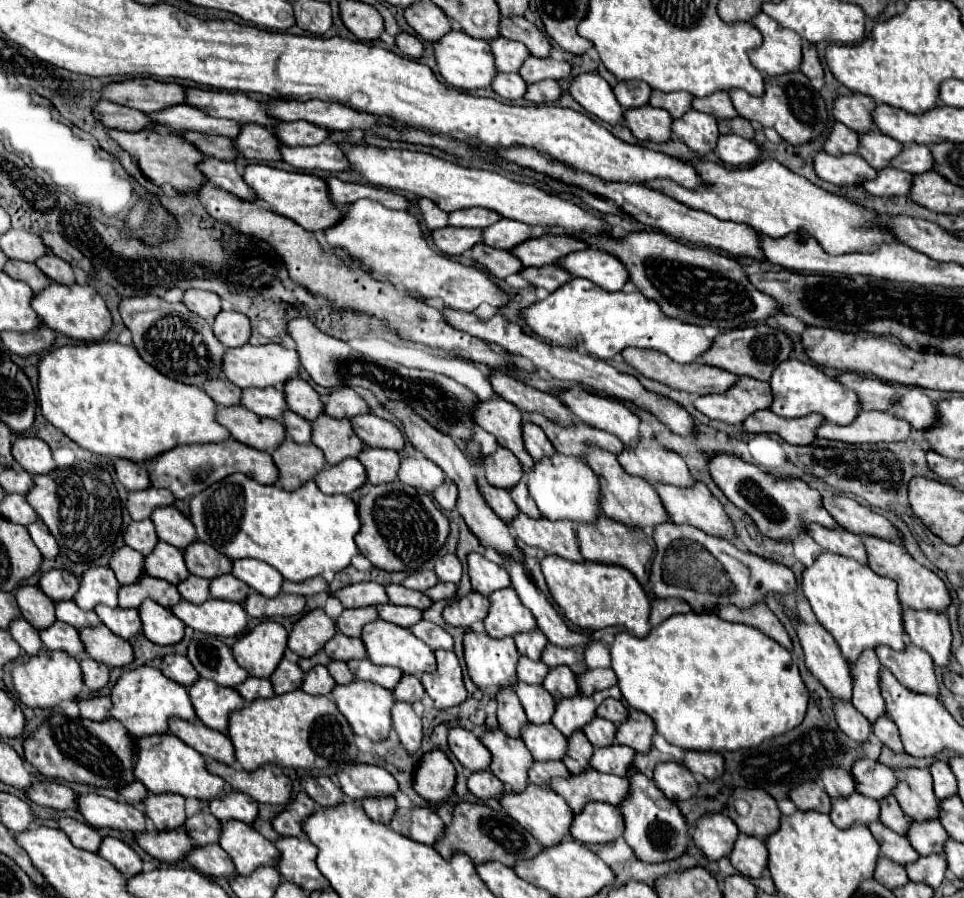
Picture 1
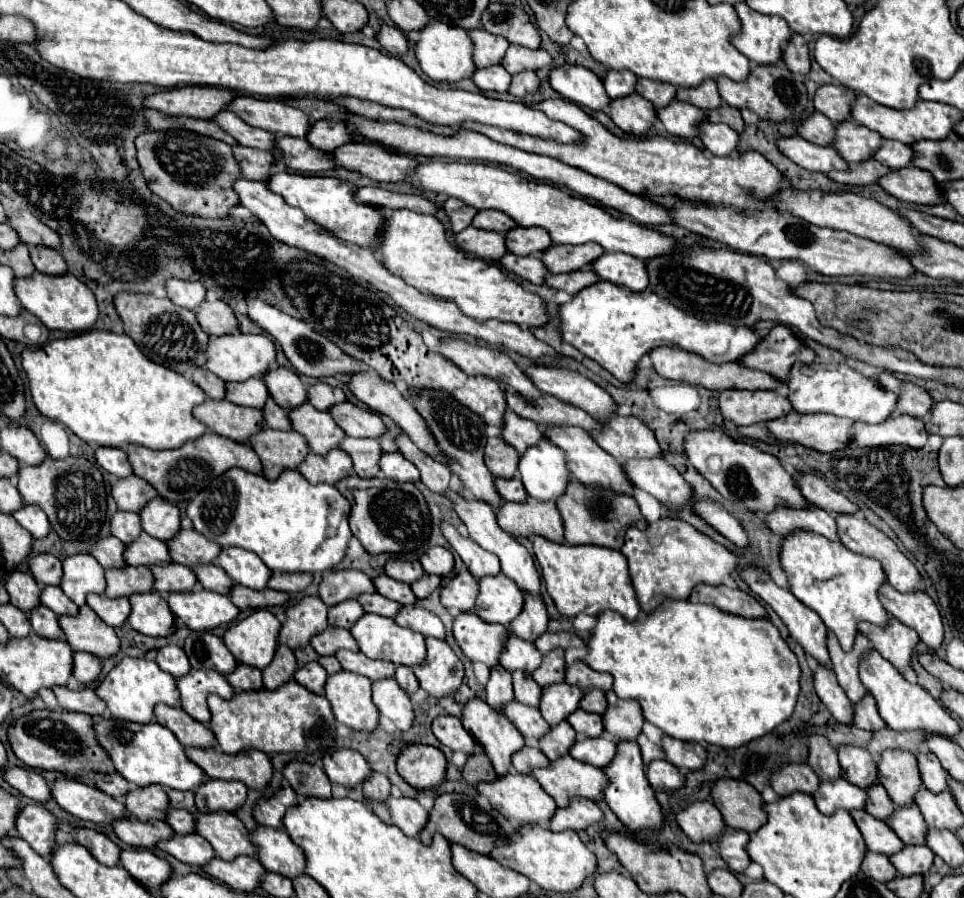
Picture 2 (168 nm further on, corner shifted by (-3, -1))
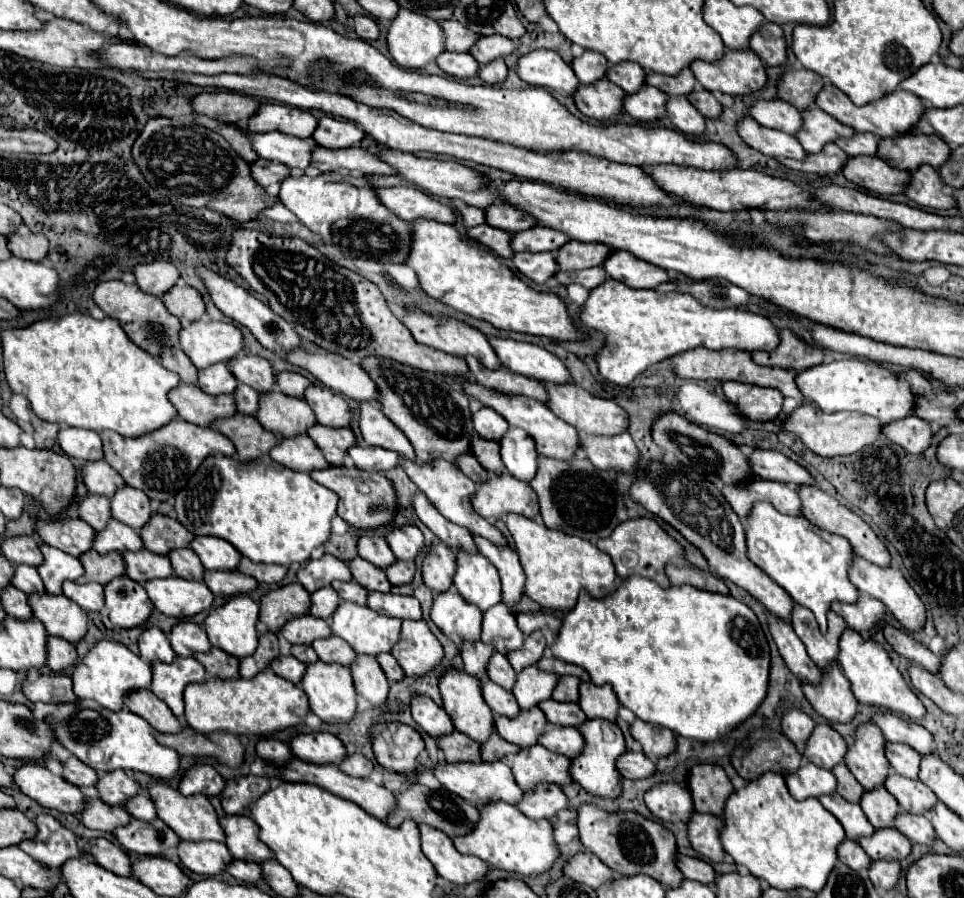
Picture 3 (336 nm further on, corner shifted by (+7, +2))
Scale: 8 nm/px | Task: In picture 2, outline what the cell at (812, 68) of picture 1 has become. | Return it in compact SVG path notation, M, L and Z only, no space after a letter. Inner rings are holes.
M794 33L792 39L788 41L784 49L784 63L792 73L802 73L802 75L810 73L810 51L802 35Z

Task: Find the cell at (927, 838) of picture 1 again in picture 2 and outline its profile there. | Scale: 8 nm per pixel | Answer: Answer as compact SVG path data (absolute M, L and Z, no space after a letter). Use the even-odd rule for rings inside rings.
M916 805L908 809L896 809L894 815L886 821L890 829L894 829L896 835L906 845L924 845L926 843L926 833L928 833L928 823L924 821L920 809Z

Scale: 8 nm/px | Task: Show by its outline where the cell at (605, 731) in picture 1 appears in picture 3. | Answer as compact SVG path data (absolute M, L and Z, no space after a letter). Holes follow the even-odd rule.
M542 700L538 708L544 712L546 720L550 724L558 726L578 726L582 720L586 720L586 714L582 714L580 706L574 702L556 702L556 700Z

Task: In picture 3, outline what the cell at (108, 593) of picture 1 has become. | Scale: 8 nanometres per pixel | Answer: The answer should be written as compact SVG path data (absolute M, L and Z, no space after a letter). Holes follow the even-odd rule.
M42 544L40 550L44 554L44 562L38 566L38 574L44 582L46 592L62 594L60 588L64 580L76 580L82 576L82 564L78 558L68 556L66 552L48 544Z

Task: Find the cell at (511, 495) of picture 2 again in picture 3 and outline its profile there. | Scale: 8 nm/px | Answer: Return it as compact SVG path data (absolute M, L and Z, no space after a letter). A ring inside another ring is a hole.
M466 452L466 454L460 454L458 458L456 458L456 466L470 478L470 480L474 480L476 484L480 484L480 482L484 482L484 480L488 480L488 474L486 474L486 470L482 470L482 466L478 464L478 460L470 454L470 452Z

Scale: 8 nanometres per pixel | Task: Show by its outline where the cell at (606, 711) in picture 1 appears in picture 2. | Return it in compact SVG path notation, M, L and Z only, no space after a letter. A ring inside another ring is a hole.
M586 689L584 693L584 699L580 701L582 709L588 711L588 713L598 713L598 715L604 715L604 711L608 709L608 701L606 701L606 695L604 691L600 689Z

